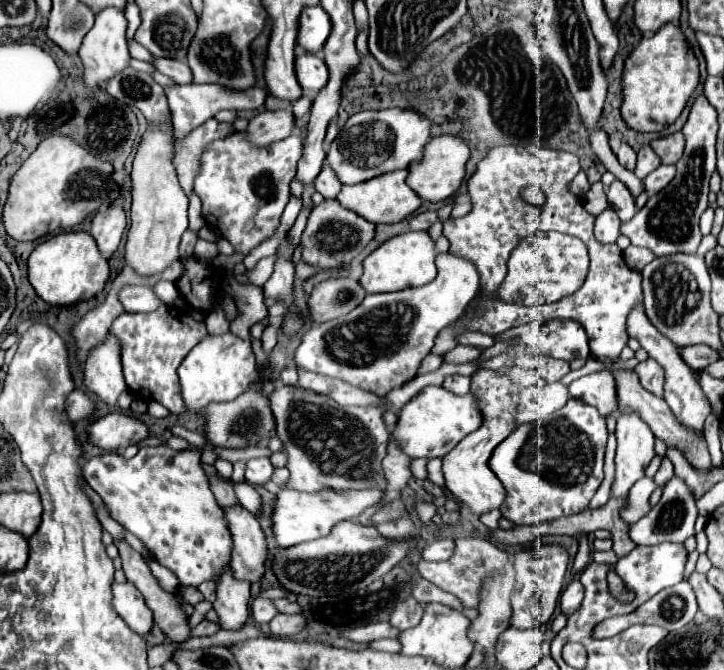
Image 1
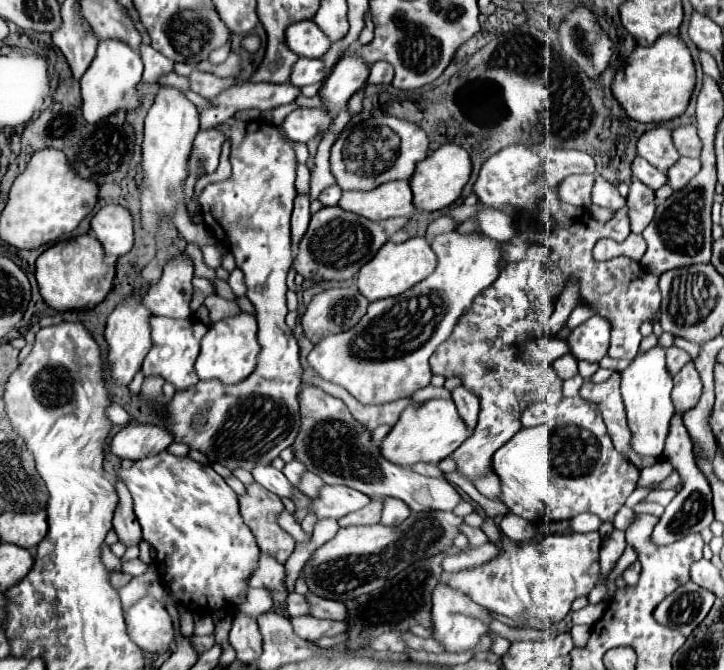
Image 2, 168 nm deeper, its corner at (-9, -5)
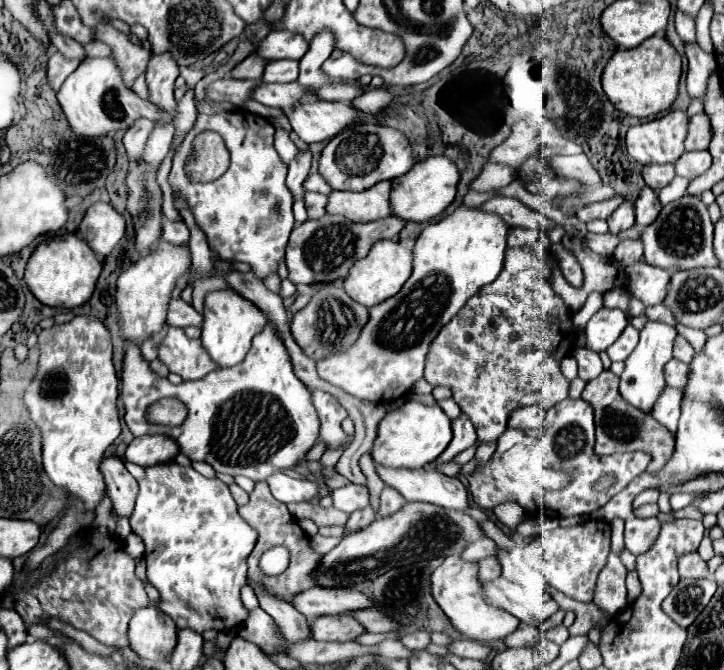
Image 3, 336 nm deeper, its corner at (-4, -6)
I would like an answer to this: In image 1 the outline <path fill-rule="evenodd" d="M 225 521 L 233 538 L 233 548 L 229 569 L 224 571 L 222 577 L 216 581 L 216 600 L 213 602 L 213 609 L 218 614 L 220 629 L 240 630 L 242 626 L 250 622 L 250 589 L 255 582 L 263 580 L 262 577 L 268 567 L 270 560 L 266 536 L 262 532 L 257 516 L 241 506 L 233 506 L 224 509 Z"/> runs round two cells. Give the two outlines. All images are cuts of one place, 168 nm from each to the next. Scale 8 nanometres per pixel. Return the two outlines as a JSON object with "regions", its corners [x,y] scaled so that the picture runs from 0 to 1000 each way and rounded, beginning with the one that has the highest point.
{"regions":[[[[333,755],[312,758],[309,764],[322,803],[316,842],[322,863],[347,873],[363,866],[374,831],[355,770]]],[[[314,849],[298,873],[294,909],[304,922],[304,939],[331,940],[347,925],[347,872],[323,864],[319,849]]]]}

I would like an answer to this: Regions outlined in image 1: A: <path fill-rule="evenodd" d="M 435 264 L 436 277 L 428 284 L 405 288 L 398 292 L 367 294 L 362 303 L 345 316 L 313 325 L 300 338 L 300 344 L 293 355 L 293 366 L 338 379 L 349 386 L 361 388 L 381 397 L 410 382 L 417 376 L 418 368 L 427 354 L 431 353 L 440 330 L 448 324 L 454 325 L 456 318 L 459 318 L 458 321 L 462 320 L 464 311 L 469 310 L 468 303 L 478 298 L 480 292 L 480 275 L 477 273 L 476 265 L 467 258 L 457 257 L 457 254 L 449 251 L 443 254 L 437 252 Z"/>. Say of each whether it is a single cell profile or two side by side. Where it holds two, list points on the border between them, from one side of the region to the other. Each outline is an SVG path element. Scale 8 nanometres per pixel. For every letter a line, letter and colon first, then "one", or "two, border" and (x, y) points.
A: one

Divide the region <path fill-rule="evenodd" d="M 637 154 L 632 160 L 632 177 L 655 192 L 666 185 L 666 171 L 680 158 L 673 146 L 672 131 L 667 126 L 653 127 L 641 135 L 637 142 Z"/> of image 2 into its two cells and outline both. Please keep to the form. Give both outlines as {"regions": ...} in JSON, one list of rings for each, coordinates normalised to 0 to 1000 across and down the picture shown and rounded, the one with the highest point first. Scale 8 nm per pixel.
{"regions":[[[[919,187],[902,190],[885,201],[880,212],[880,230],[916,257],[932,246],[939,236],[930,218],[928,196]]],[[[877,234],[872,245],[873,264],[880,266],[885,273],[905,287],[907,282],[920,276],[920,257],[910,255],[898,246],[888,234]]]]}

